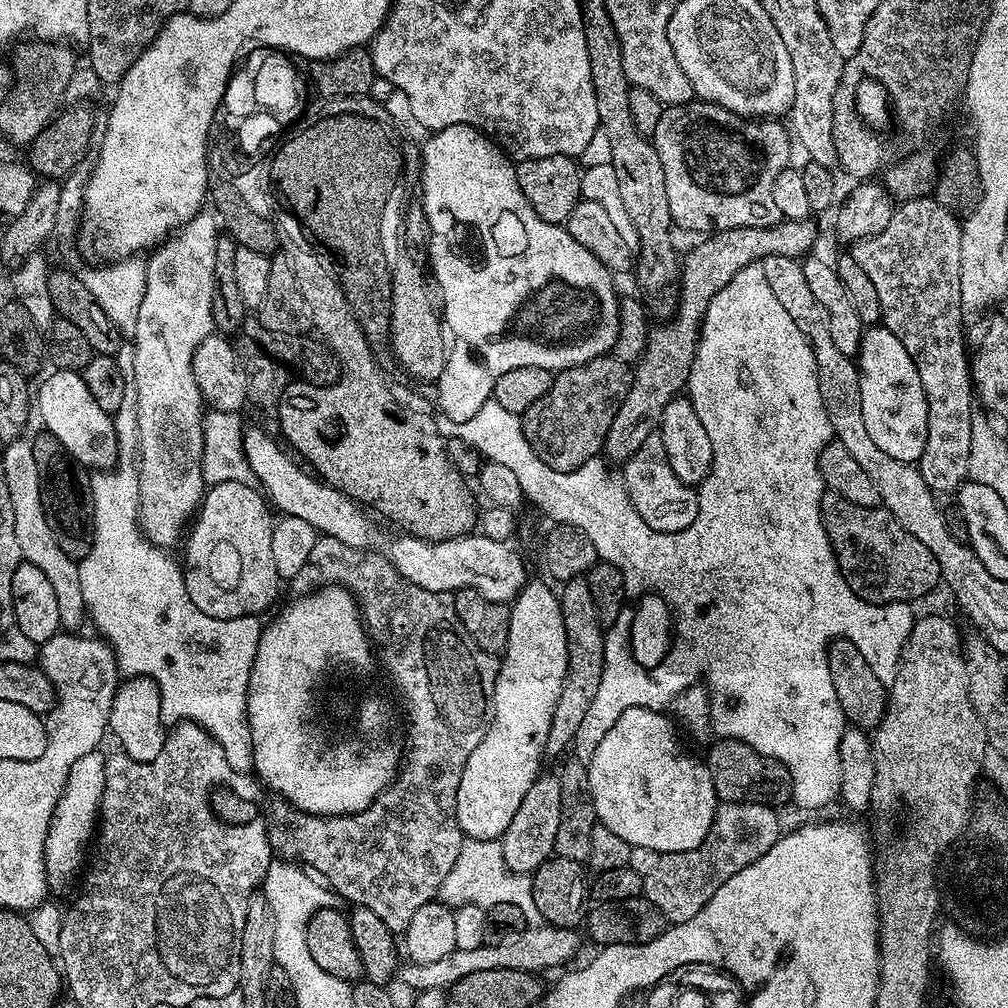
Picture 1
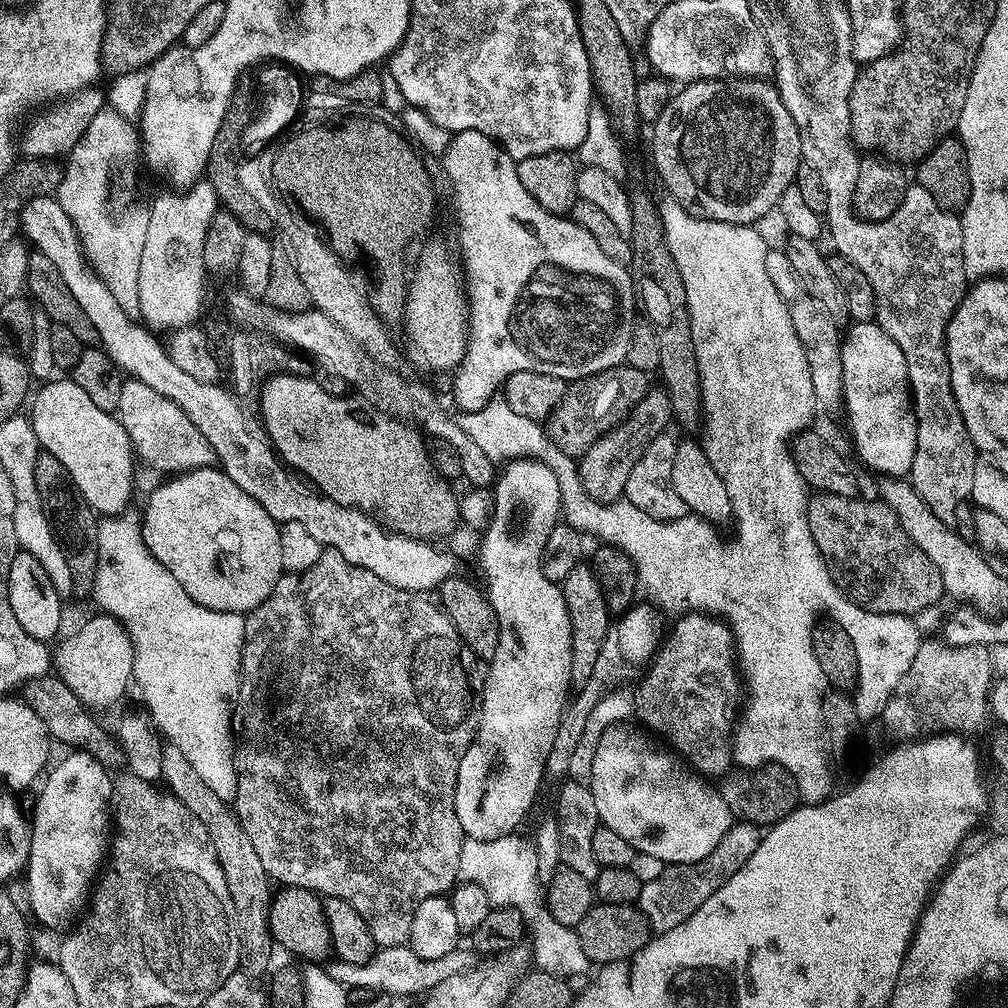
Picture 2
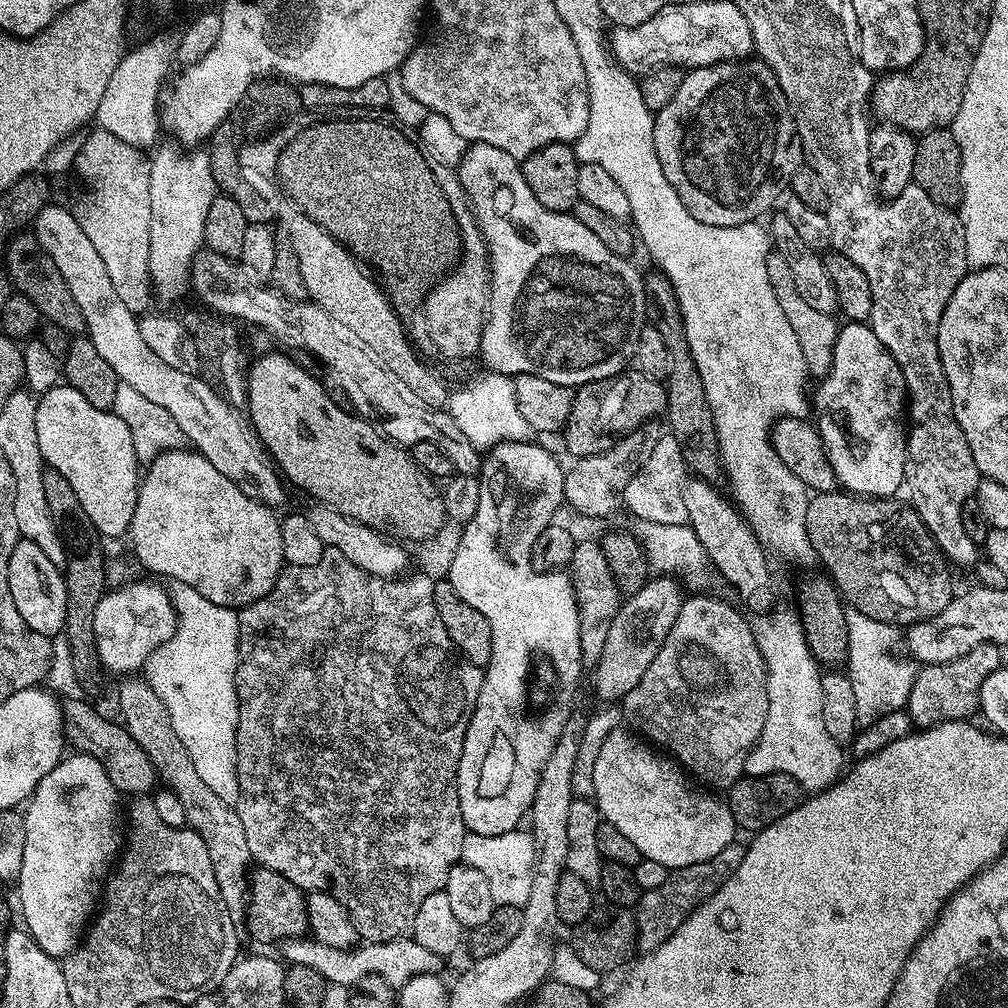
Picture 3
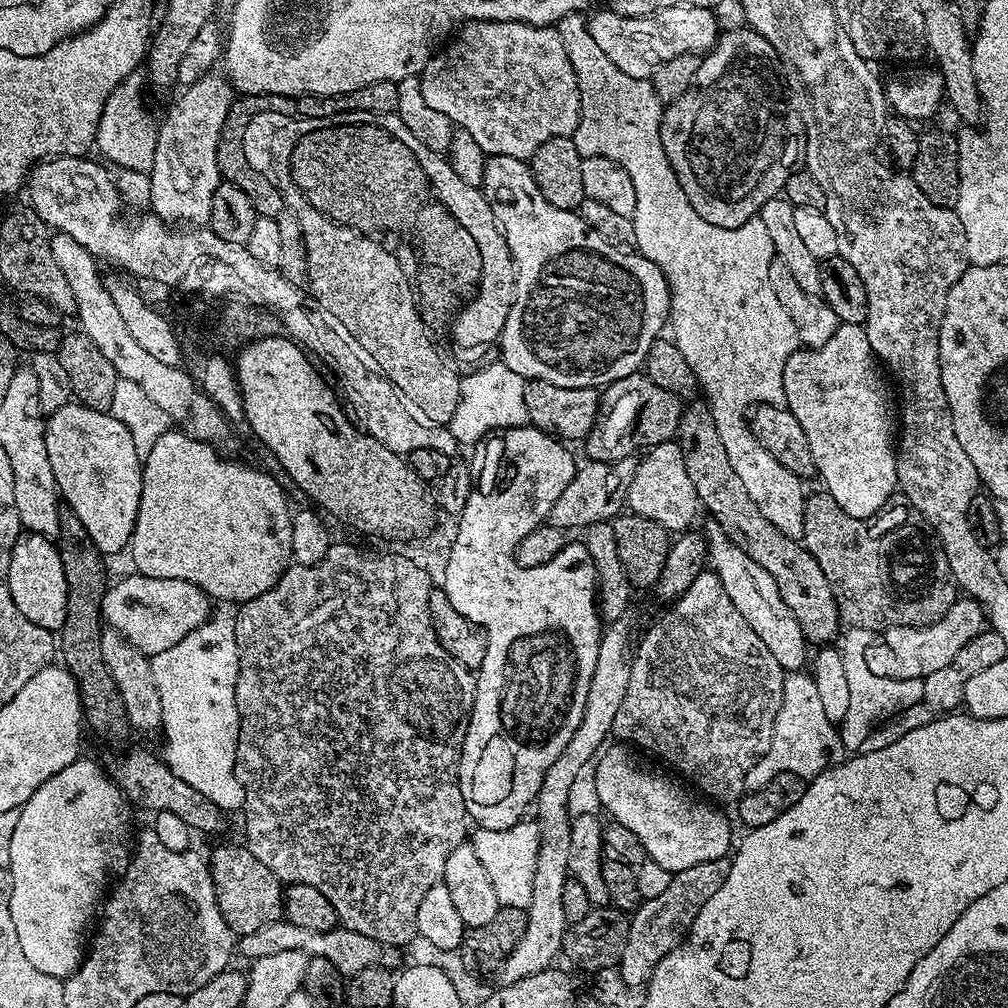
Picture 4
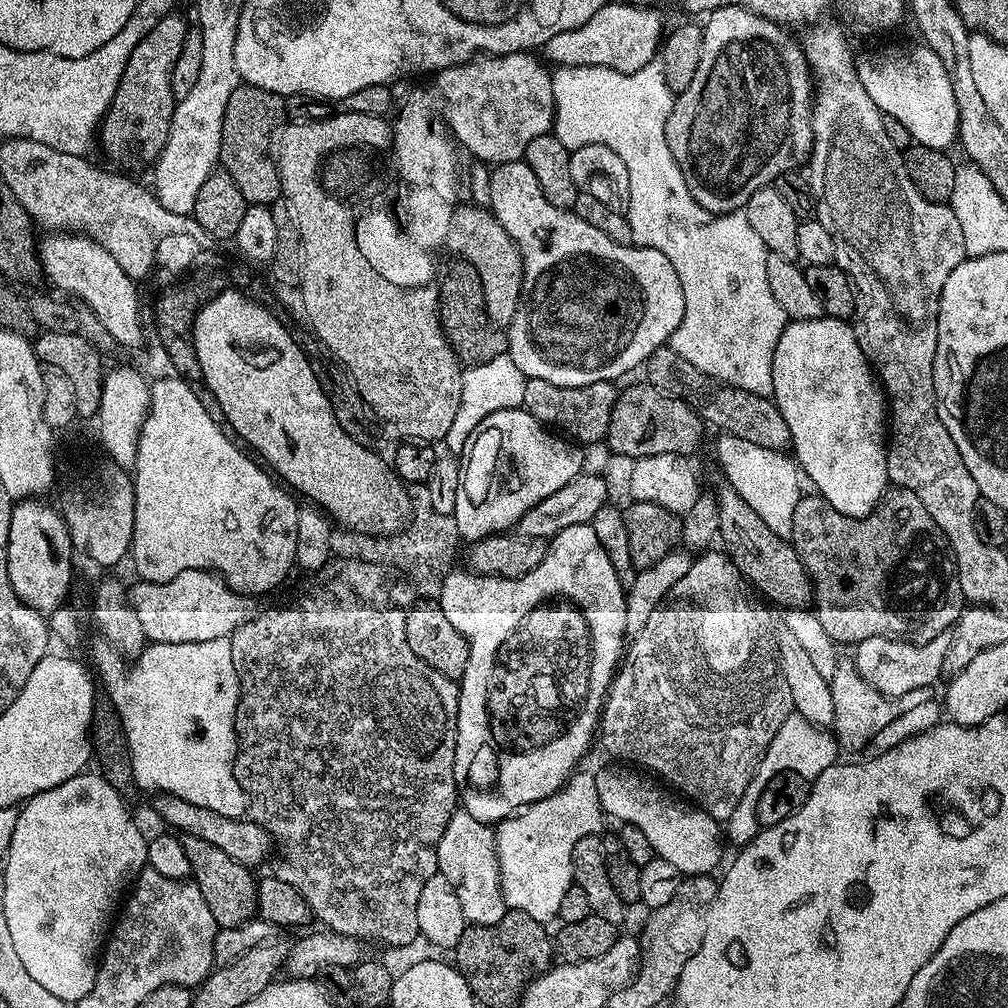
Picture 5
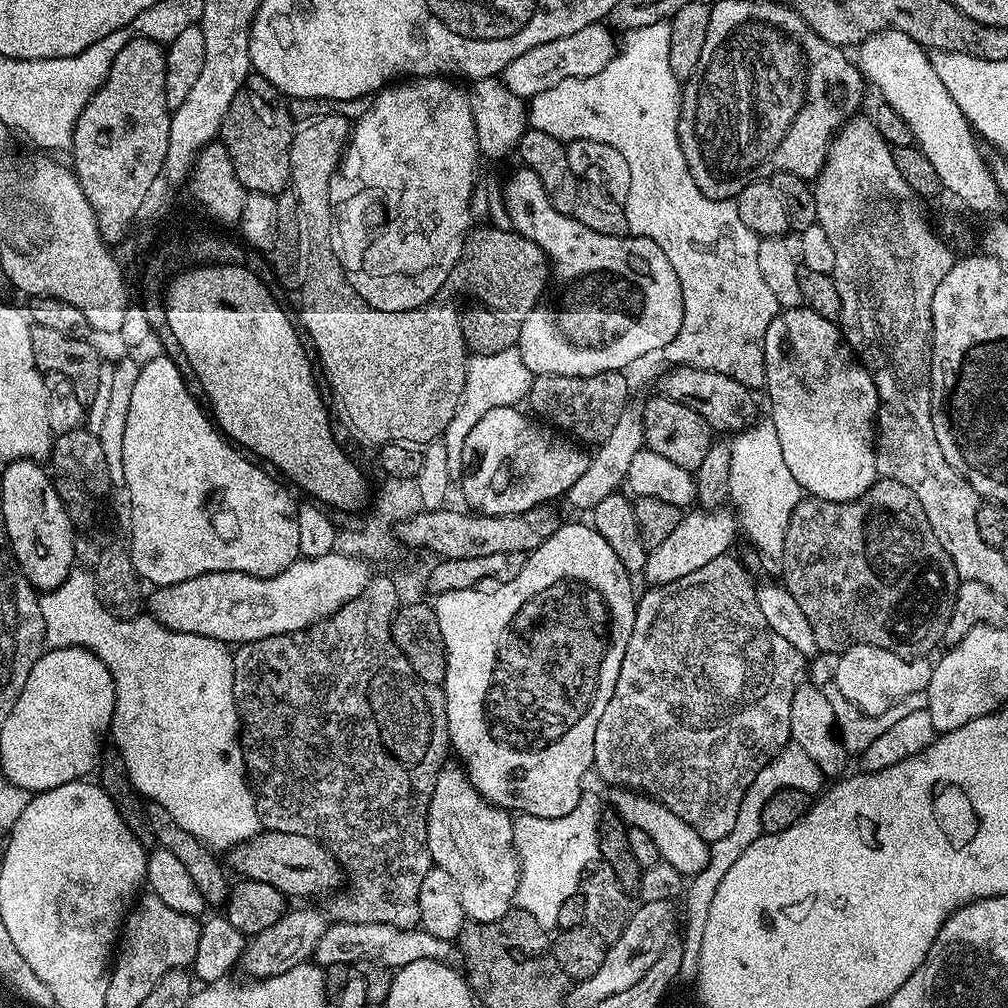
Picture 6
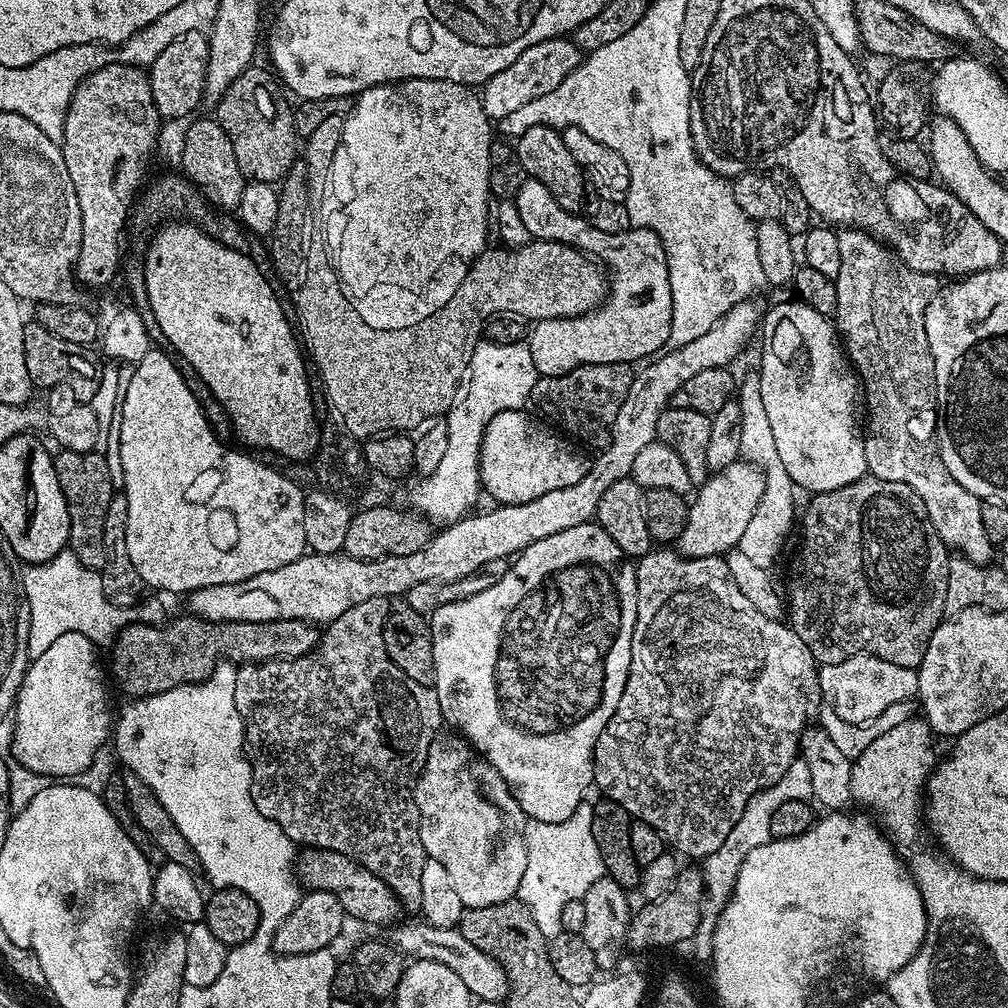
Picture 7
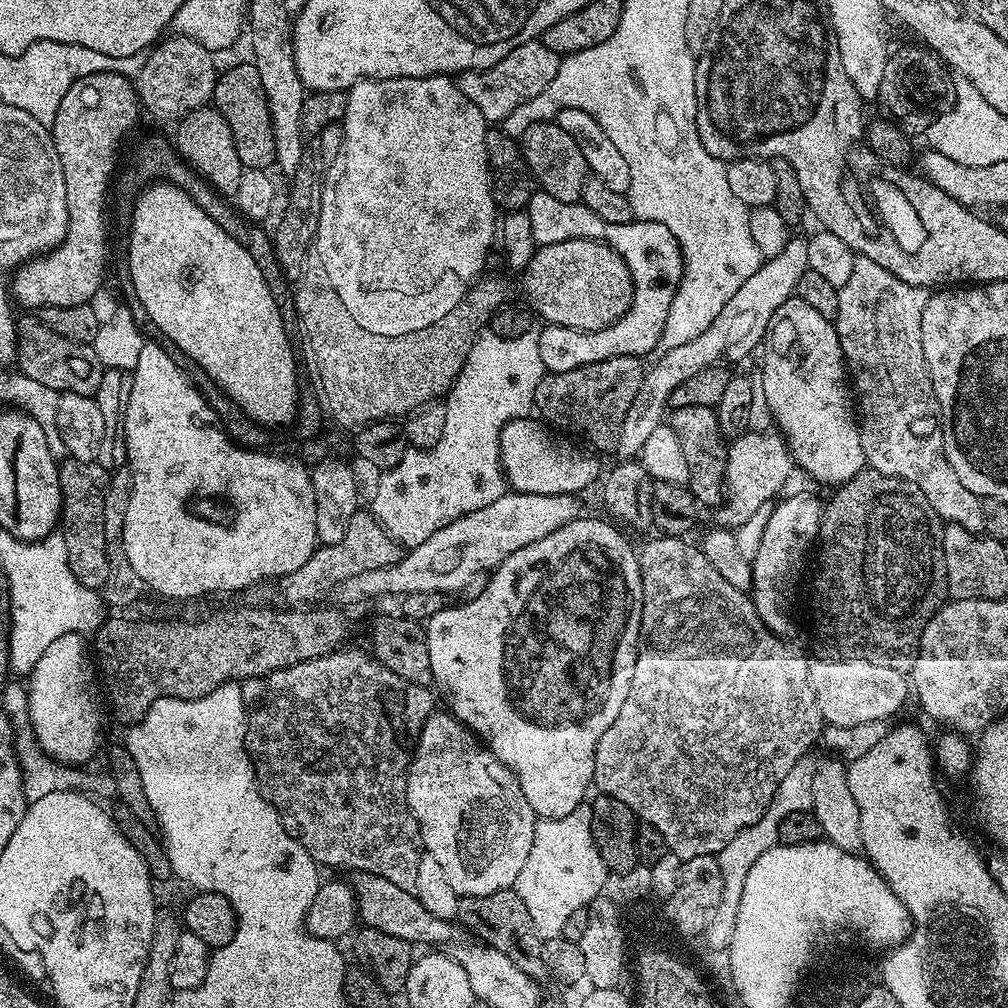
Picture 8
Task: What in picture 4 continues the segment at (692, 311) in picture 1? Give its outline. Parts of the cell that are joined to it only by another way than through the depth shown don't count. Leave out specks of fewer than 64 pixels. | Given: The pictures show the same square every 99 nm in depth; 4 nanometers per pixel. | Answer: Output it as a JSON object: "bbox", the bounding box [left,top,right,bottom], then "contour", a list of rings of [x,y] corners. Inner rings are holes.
{"bbox":[547,455,638,530],"contour":[[[635,455],[627,456],[614,462],[588,460],[577,467],[574,478],[570,478],[570,486],[562,490],[558,502],[550,510],[547,523],[555,528],[583,530],[594,522],[612,521],[614,517],[625,511],[628,503],[630,482],[634,478],[634,470],[638,463]]]}

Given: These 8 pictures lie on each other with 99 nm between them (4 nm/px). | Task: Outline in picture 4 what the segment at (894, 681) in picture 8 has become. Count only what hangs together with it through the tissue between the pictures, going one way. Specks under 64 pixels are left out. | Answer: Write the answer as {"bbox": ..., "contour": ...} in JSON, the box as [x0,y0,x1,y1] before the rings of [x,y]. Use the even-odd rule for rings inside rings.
{"bbox":[863,598,986,680],"contour":[[[958,598],[938,622],[927,624],[921,628],[914,626],[894,626],[883,629],[881,638],[873,639],[872,645],[863,652],[866,666],[878,676],[888,676],[891,679],[919,680],[934,670],[942,670],[942,666],[950,666],[954,654],[966,646],[978,634],[985,631],[986,617],[984,608],[977,600]]]}

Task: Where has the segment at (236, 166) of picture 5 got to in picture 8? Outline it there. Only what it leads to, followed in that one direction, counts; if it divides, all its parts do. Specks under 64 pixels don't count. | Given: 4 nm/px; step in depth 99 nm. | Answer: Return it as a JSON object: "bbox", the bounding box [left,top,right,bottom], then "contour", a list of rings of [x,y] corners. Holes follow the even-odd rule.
{"bbox":[212,63,276,170],"contour":[[[255,63],[236,64],[219,73],[216,77],[216,89],[212,92],[212,104],[219,108],[220,113],[230,122],[230,134],[234,134],[234,150],[238,150],[238,158],[242,166],[247,170],[250,168],[271,169],[276,162],[276,151],[274,150],[274,130],[272,119],[268,109],[266,90],[262,88],[262,78],[258,78],[258,70]]]}

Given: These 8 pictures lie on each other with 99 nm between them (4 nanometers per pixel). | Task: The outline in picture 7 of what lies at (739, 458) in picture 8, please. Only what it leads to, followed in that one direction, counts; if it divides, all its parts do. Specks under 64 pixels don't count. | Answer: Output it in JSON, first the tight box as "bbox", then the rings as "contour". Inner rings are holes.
{"bbox":[678,458,765,558],"contour":[[[741,458],[735,464],[713,471],[691,497],[686,526],[678,541],[683,555],[694,558],[724,556],[739,545],[746,525],[756,515],[758,502],[762,502],[765,483],[764,472],[747,464],[746,460]]]}

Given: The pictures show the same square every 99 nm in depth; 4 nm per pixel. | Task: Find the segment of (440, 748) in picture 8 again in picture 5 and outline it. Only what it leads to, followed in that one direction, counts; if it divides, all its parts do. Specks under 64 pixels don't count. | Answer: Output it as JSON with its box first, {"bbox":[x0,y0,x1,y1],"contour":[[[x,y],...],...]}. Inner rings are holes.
{"bbox":[436,810,506,925],"contour":[[[457,810],[436,847],[436,866],[458,894],[462,914],[469,925],[493,924],[506,911],[500,885],[500,867],[496,853],[496,834],[491,824],[483,824],[474,814]]]}

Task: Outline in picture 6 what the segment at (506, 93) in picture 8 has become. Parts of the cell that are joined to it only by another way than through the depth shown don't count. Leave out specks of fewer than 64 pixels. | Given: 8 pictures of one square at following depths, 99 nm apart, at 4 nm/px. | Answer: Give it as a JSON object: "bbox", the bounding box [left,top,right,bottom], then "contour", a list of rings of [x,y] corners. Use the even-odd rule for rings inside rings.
{"bbox":[502,23,618,98],"contour":[[[607,23],[591,24],[575,34],[566,34],[562,38],[554,38],[554,42],[542,42],[542,46],[534,46],[526,50],[526,54],[514,58],[510,66],[502,73],[504,85],[521,98],[531,98],[542,94],[542,90],[550,90],[550,86],[558,86],[558,82],[566,82],[566,78],[590,78],[590,74],[598,74],[598,70],[606,70],[608,63],[615,58],[618,51],[618,40],[615,40],[613,29]]]}

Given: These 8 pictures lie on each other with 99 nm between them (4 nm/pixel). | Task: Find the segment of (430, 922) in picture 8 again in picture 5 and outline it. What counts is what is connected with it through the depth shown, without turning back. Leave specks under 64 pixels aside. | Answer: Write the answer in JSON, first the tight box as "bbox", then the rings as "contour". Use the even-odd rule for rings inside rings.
{"bbox":[155,794,274,866],"contour":[[[160,794],[155,797],[156,812],[168,824],[173,824],[177,833],[194,838],[202,838],[206,842],[214,842],[218,850],[230,854],[234,862],[242,862],[249,866],[257,866],[274,849],[274,841],[270,833],[262,826],[258,826],[251,818],[237,818],[214,814],[214,810],[206,810],[202,806],[194,806],[185,800],[178,800],[171,794]]]}

